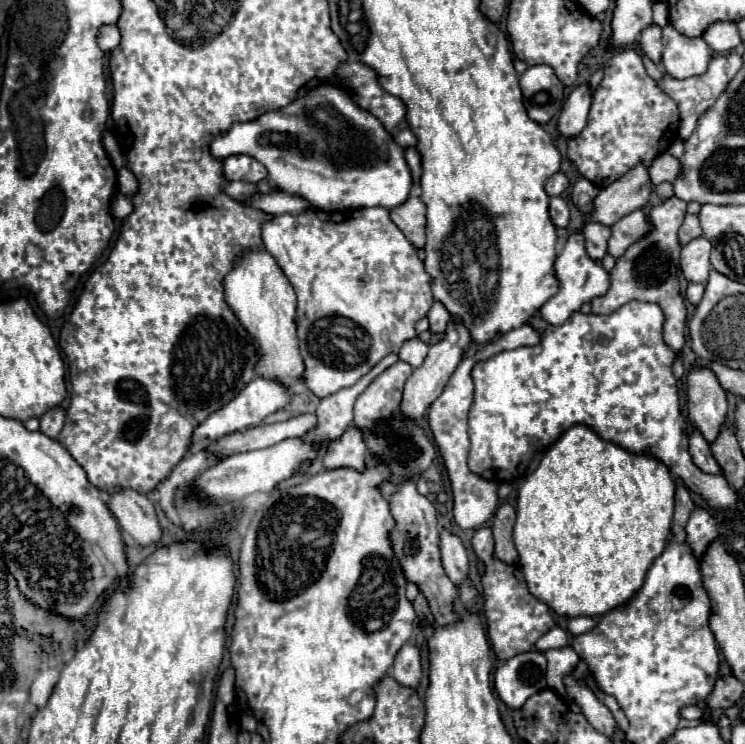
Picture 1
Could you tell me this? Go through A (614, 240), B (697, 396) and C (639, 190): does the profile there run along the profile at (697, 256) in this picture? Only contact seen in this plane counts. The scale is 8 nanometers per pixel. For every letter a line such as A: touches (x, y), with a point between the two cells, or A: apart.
A: apart
B: apart
C: apart

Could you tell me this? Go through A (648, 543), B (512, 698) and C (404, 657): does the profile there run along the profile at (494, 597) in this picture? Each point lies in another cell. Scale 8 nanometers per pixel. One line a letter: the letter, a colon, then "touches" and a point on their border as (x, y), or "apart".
A: touches (530, 591)
B: touches (516, 655)
C: apart

